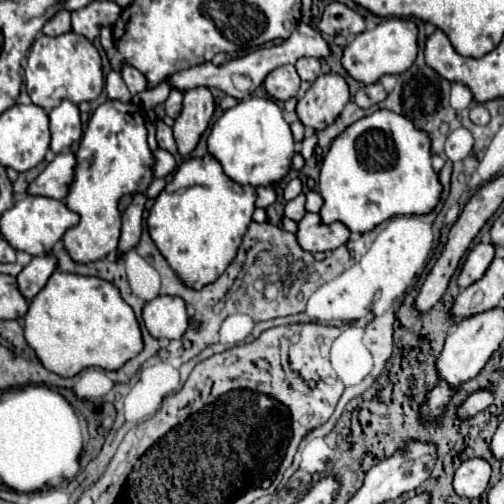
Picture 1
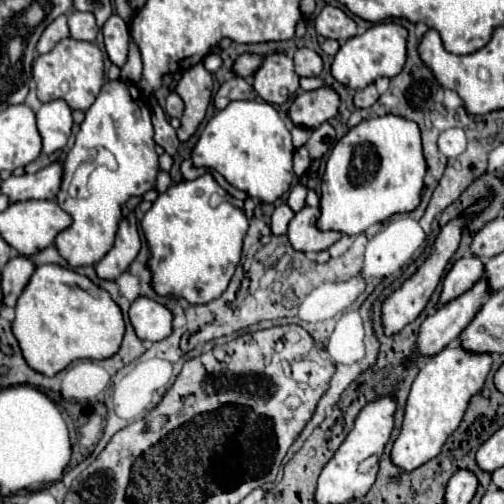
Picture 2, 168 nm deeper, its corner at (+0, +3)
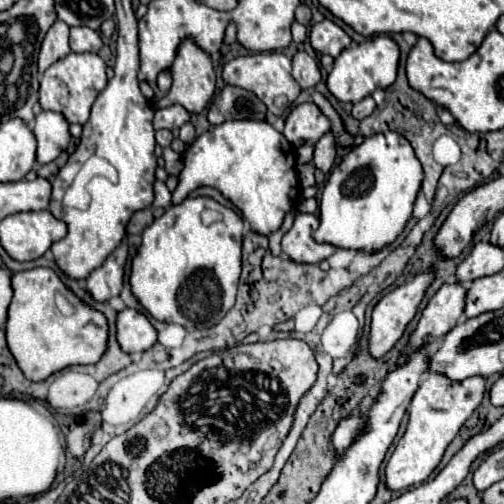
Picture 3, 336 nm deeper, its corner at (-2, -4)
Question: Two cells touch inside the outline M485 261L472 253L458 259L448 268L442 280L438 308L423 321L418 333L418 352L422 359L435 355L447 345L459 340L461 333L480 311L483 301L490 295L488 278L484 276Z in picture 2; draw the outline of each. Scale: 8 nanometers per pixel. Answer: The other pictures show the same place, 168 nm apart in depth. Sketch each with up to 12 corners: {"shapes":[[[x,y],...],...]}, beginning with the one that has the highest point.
{"shapes":[[[472,253],[448,268],[439,304],[470,289],[484,276],[485,261]],[[483,276],[426,317],[422,359],[459,340],[490,293]]]}

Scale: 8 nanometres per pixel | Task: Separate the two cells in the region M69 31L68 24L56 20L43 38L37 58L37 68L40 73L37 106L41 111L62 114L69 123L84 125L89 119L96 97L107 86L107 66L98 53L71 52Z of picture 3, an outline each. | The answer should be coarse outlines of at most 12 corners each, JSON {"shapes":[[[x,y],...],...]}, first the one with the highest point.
{"shapes":[[[54,21],[43,38],[37,68],[43,74],[70,54],[70,27]],[[70,51],[39,79],[41,111],[84,125],[107,86],[98,53]]]}

